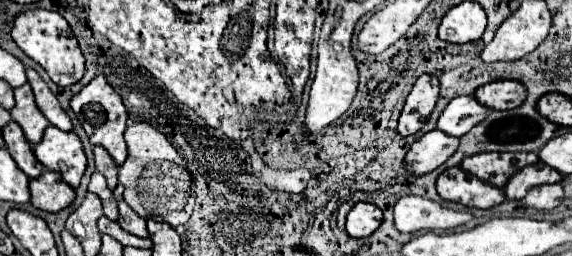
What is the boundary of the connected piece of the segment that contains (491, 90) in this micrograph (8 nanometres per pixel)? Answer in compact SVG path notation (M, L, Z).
M496 80L478 88L474 98L490 110L510 110L524 102L526 88L514 80Z

